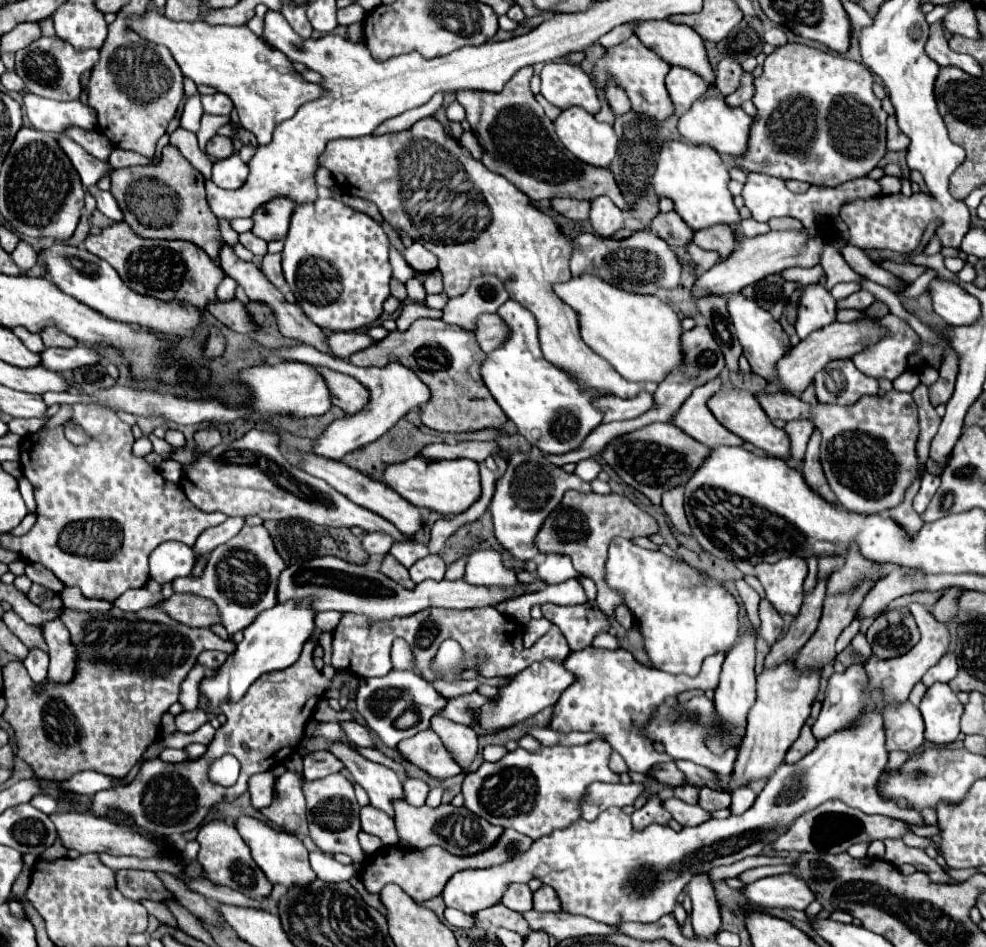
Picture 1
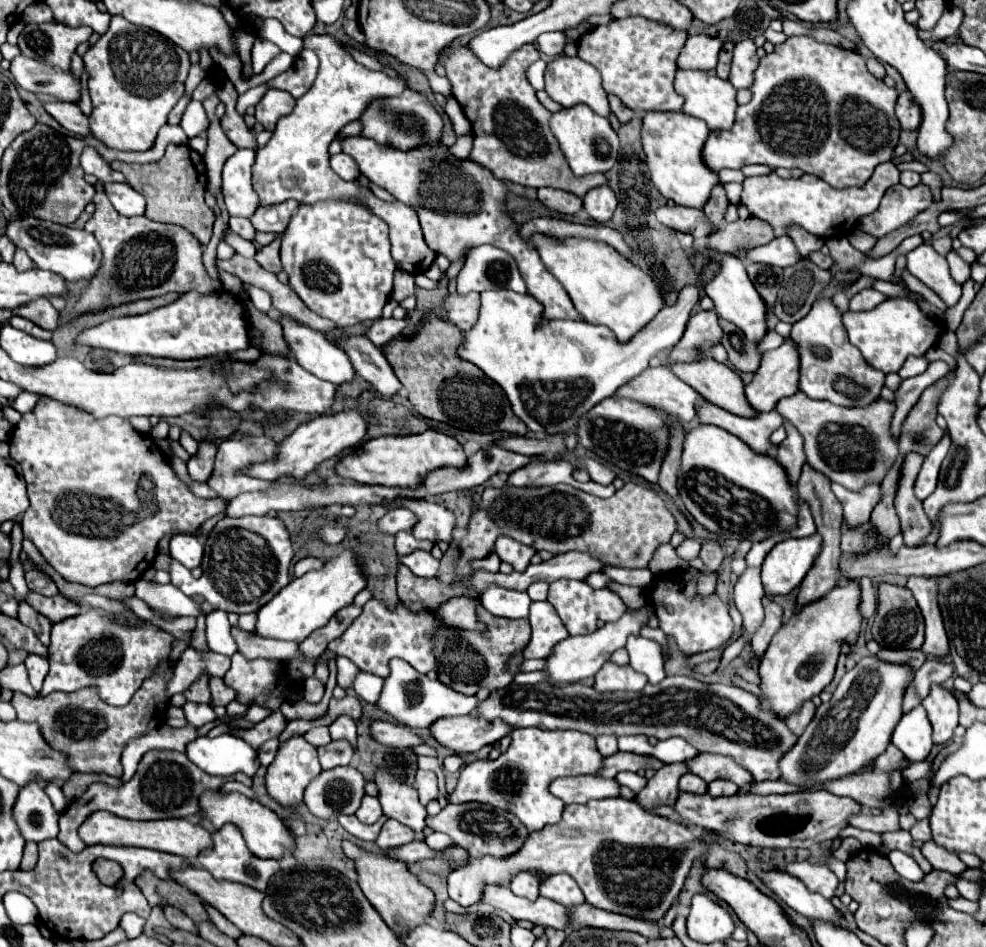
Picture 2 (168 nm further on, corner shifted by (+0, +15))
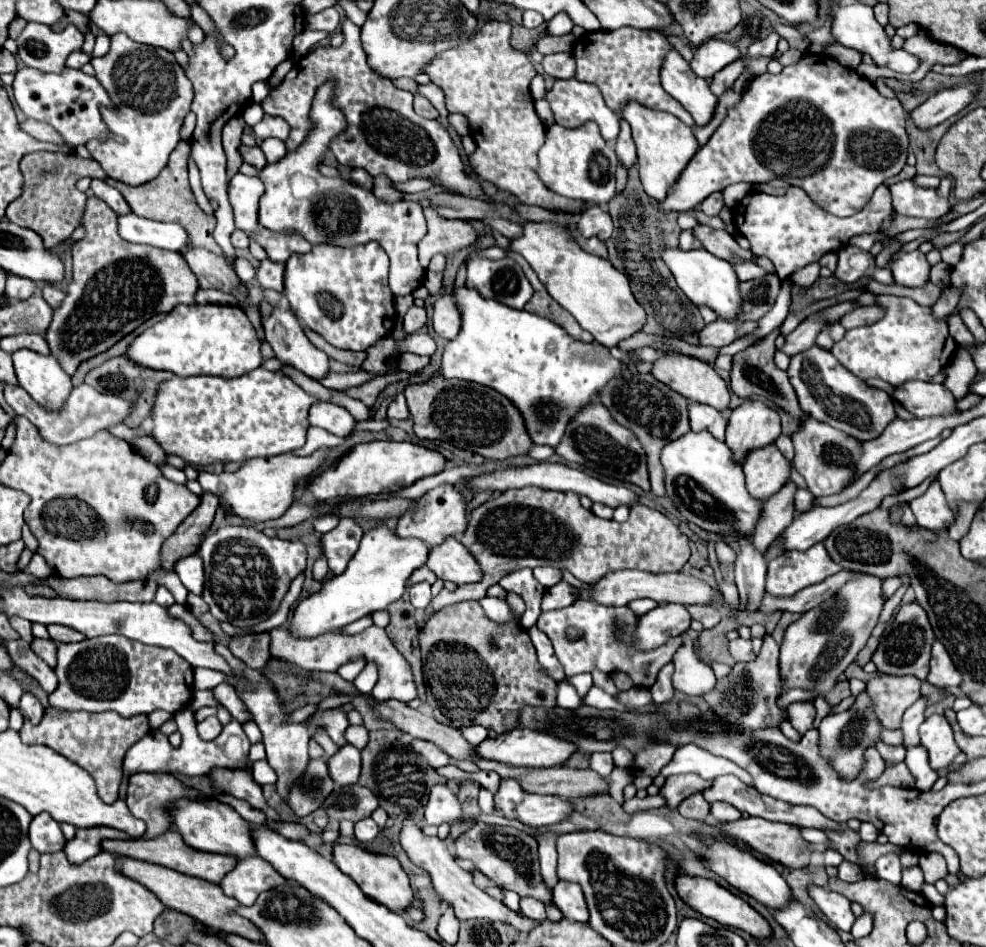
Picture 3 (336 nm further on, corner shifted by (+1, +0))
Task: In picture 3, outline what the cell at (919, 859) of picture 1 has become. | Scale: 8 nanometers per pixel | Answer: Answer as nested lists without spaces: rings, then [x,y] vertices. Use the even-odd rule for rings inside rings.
[[[723,775],[719,779],[715,779],[713,787],[703,791],[705,799],[709,803],[715,803],[715,801],[725,801],[733,807],[737,807],[741,813],[747,813],[747,815],[753,815],[753,817],[763,817],[767,821],[783,821],[783,823],[793,823],[793,825],[803,825],[803,827],[815,827],[815,829],[831,829],[831,827],[841,827],[841,823],[837,821],[831,821],[827,817],[823,817],[819,811],[815,811],[813,807],[799,807],[799,805],[789,805],[789,803],[783,803],[783,801],[777,801],[777,799],[771,799],[767,795],[761,795],[757,789],[753,787],[747,787],[743,785],[737,777],[733,775]]]

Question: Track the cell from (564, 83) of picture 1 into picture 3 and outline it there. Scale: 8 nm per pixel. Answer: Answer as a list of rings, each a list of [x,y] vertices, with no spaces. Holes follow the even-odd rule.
[[[559,79],[559,81],[555,81],[553,89],[545,95],[545,99],[551,105],[551,111],[555,115],[555,123],[557,125],[575,129],[575,127],[581,127],[587,121],[595,121],[599,125],[601,137],[605,141],[615,141],[617,139],[621,117],[603,103],[603,97],[599,95],[599,89],[595,85],[583,83],[583,81],[577,81],[577,79]]]

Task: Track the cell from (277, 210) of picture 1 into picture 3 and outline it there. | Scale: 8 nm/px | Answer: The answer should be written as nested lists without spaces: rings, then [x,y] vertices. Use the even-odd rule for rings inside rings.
[[[261,229],[261,233],[255,235],[253,239],[263,245],[269,259],[279,261],[279,263],[287,263],[287,259],[293,253],[303,255],[311,251],[311,245],[305,239],[299,239],[299,235],[275,235],[273,231]]]

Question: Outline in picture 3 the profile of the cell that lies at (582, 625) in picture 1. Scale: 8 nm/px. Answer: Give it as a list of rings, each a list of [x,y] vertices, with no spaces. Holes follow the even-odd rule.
[[[579,599],[573,605],[565,609],[555,609],[555,611],[545,611],[541,613],[537,627],[547,633],[555,647],[555,655],[561,661],[565,675],[573,677],[579,673],[593,673],[595,669],[611,675],[611,673],[625,673],[633,679],[635,687],[649,689],[667,663],[671,663],[673,653],[683,645],[681,637],[671,637],[665,645],[653,649],[653,651],[637,651],[633,647],[635,641],[635,627],[637,627],[639,617],[629,609],[629,607],[607,607],[599,605],[593,599]],[[567,627],[577,627],[585,633],[581,641],[567,641],[565,631]]]

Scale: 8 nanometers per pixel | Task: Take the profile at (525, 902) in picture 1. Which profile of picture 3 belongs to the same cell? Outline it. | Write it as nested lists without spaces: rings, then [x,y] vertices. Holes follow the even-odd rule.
[[[523,897],[523,899],[521,899],[521,911],[523,911],[525,917],[535,919],[535,921],[545,921],[545,919],[547,919],[545,905],[539,903],[537,899],[531,899],[531,897]]]

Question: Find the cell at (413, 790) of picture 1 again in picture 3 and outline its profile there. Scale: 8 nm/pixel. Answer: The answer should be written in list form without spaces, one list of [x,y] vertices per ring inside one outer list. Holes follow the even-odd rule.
[[[435,785],[429,795],[429,803],[425,809],[425,823],[427,825],[443,825],[443,823],[457,823],[463,821],[463,809],[457,795],[447,785]]]

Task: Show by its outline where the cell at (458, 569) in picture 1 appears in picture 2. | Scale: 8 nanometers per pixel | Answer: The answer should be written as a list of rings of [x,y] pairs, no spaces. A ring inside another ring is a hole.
[[[490,552],[490,554],[488,554],[488,558],[470,560],[470,564],[472,564],[472,568],[474,568],[474,570],[478,570],[478,568],[484,568],[484,570],[488,570],[488,572],[498,572],[500,558],[498,558],[494,552]]]

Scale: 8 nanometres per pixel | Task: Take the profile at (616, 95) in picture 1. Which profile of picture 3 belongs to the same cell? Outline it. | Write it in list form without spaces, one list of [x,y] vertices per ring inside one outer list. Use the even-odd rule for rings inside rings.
[[[621,121],[621,133],[615,143],[615,153],[625,169],[631,169],[637,163],[637,149],[631,137],[631,127],[627,121]]]

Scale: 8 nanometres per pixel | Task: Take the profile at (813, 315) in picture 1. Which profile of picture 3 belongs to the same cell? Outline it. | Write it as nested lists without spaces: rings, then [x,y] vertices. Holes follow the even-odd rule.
[[[817,345],[795,355],[787,373],[805,413],[815,417],[817,421],[829,423],[849,437],[855,437],[857,441],[877,439],[883,429],[897,419],[895,403],[885,391],[873,389],[859,377],[851,375],[851,371],[847,371],[829,351],[819,349]]]

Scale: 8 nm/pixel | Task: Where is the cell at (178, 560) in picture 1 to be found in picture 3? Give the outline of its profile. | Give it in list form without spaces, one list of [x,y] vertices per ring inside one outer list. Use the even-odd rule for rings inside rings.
[[[193,555],[193,557],[179,561],[175,571],[177,571],[181,583],[187,587],[187,591],[191,591],[195,595],[203,593],[205,579],[203,579],[203,561],[199,559],[199,555]]]

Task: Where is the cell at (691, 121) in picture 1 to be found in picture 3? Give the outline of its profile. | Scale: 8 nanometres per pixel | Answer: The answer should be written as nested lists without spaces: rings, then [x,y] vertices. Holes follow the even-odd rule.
[[[675,49],[665,55],[661,67],[661,85],[691,113],[695,125],[701,127],[711,121],[717,97],[711,93],[709,83],[703,77],[695,75],[689,63]]]

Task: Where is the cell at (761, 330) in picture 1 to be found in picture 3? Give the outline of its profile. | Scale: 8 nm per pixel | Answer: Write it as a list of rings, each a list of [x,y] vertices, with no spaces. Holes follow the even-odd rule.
[[[665,247],[661,251],[661,259],[673,273],[679,289],[695,303],[695,305],[707,305],[719,313],[721,319],[735,321],[735,311],[739,311],[739,279],[735,275],[735,269],[731,263],[717,259],[707,249],[693,249],[683,251],[679,247],[669,249]]]

